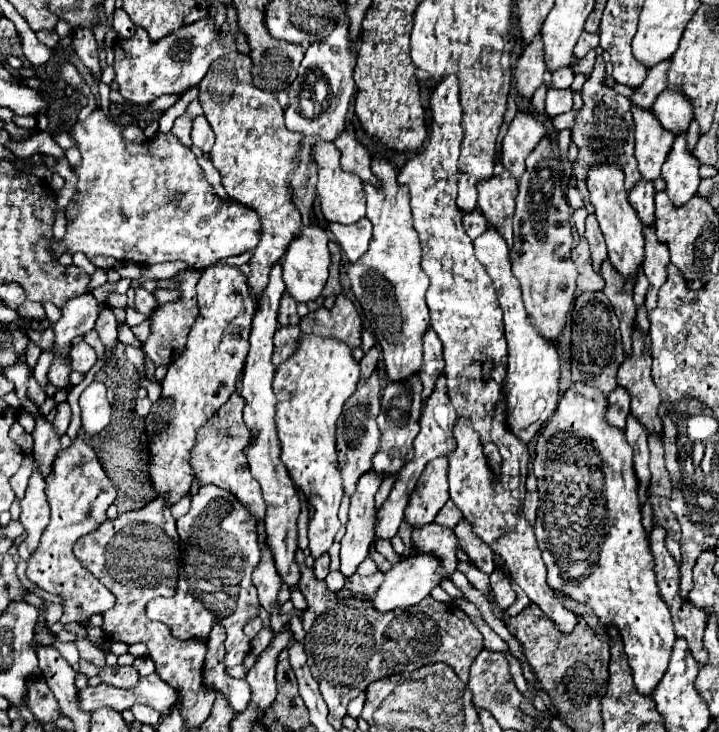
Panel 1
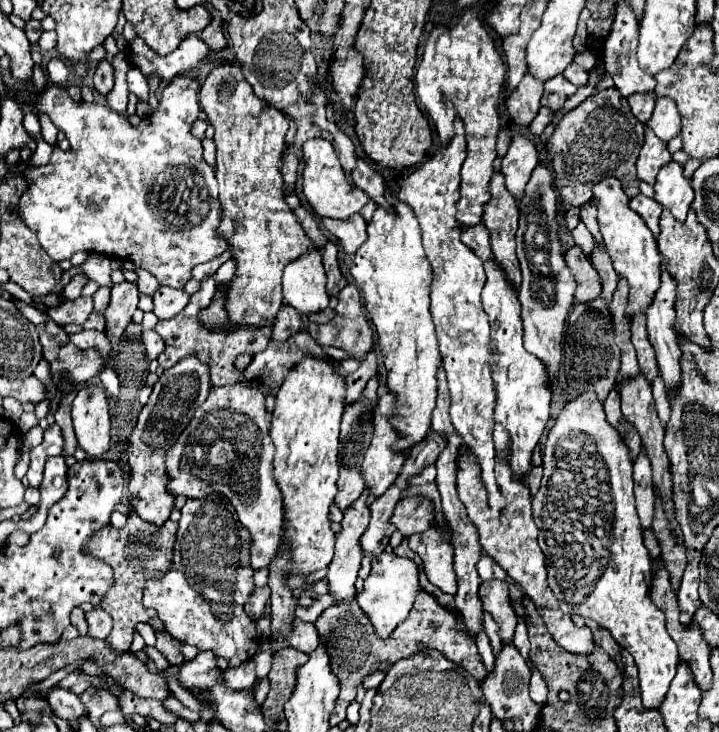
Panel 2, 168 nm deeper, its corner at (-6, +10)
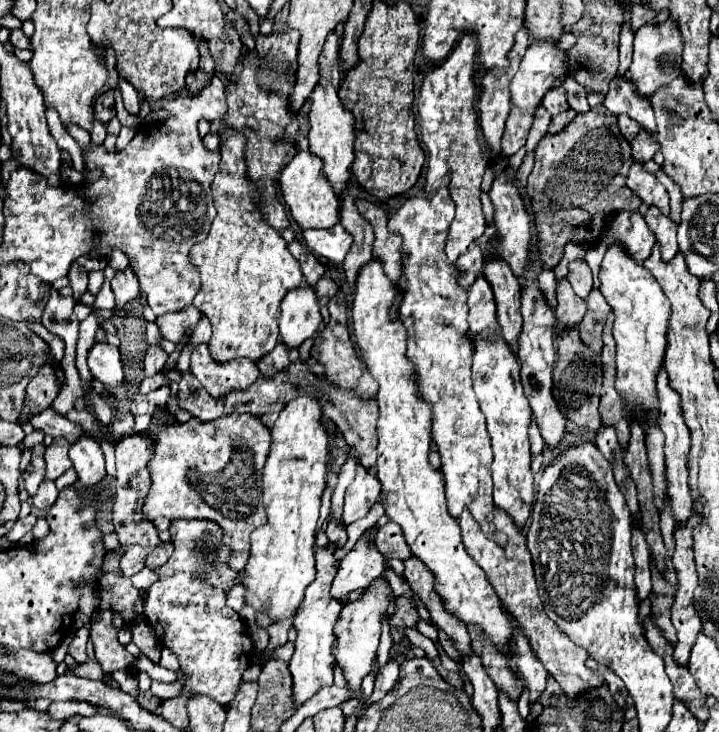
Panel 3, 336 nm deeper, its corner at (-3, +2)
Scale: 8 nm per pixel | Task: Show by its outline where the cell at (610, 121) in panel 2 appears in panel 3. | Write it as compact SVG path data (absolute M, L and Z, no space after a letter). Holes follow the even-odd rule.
M595 106L585 114L577 114L563 132L545 134L535 148L535 166L529 174L527 196L531 200L531 210L535 214L537 230L537 252L541 254L543 268L555 268L563 258L563 250L569 242L595 244L607 226L607 218L623 212L637 210L641 206L637 194L625 186L625 178L633 164L631 144L621 136L617 128L617 118L605 110L605 106Z

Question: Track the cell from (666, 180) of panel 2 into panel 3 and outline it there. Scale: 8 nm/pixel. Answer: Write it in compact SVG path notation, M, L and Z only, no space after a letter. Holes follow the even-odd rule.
M651 206L645 214L645 222L649 226L649 230L655 234L657 244L661 246L661 258L665 258L665 262L669 262L669 258L673 258L673 254L677 254L677 224L669 218L663 216L655 206Z

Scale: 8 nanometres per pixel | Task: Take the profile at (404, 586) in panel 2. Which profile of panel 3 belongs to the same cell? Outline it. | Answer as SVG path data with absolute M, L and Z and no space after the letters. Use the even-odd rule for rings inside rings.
M383 576L375 578L371 586L363 592L361 600L347 602L341 610L341 618L337 622L337 646L333 648L333 654L335 654L335 664L343 670L345 682L349 686L349 700L359 696L361 680L369 674L371 662L377 656L377 646L381 636L381 614L387 612L389 592L391 592L389 582L385 582Z

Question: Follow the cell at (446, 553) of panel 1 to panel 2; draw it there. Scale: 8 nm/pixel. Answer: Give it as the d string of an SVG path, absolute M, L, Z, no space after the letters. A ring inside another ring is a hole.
M430 528L424 534L412 534L410 548L422 558L430 582L448 594L456 594L454 548L448 542L440 542L440 530Z

